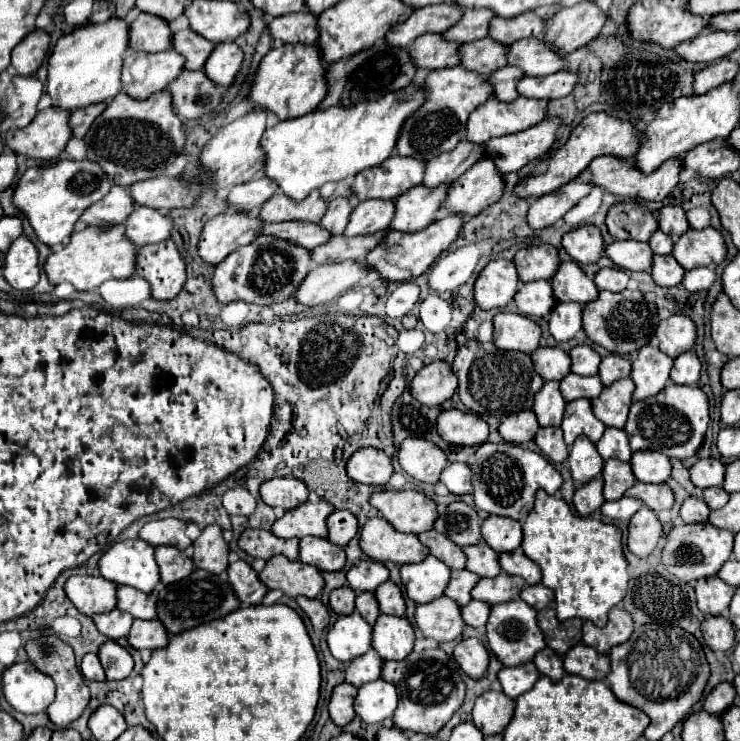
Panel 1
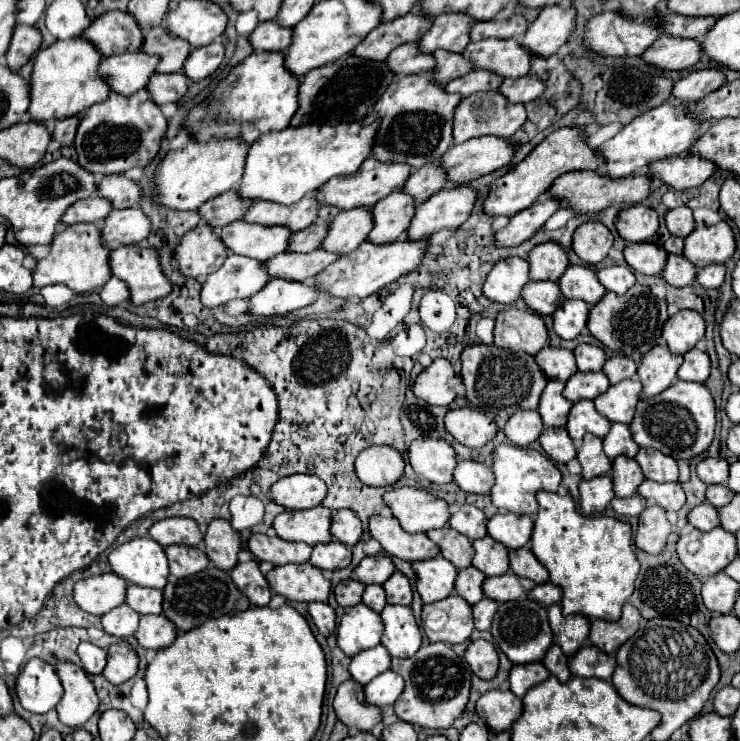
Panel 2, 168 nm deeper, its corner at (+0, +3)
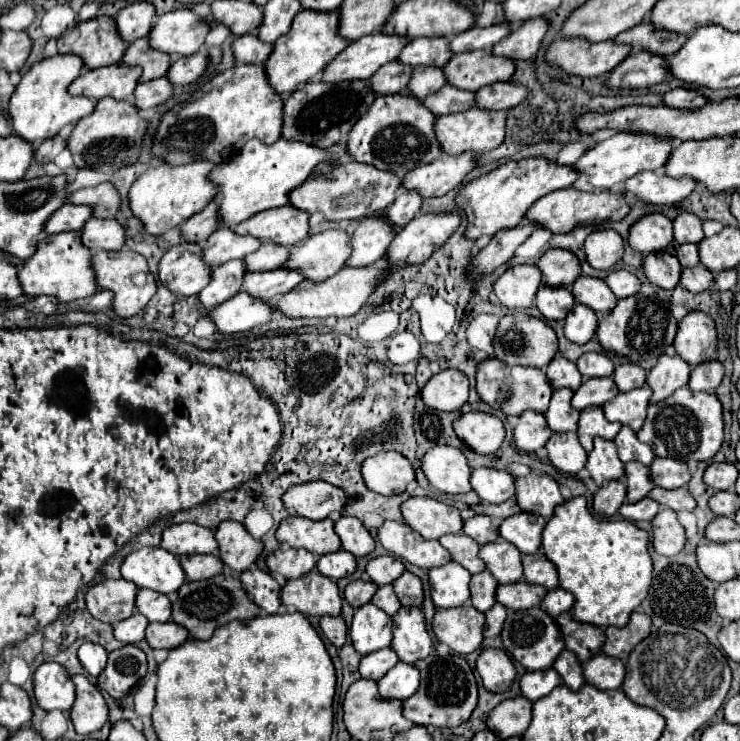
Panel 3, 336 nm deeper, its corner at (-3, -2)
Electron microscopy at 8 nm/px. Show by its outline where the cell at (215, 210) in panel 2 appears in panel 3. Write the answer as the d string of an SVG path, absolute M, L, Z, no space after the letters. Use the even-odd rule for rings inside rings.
M211 201L203 211L195 213L181 225L181 235L189 243L203 245L207 237L219 227L219 221L215 221L215 201Z

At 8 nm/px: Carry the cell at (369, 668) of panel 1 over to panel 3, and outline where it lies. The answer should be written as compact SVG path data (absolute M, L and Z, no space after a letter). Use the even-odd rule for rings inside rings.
M391 647L387 649L381 649L379 653L369 653L361 659L361 665L359 665L359 673L361 677L367 677L367 679L381 679L395 663L397 663L397 655Z

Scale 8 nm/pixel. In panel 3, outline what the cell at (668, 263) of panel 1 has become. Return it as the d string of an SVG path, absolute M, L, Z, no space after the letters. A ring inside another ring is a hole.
M697 265L691 269L683 269L681 285L691 293L701 293L713 285L713 279L715 279L715 275L709 269L705 269L703 265Z

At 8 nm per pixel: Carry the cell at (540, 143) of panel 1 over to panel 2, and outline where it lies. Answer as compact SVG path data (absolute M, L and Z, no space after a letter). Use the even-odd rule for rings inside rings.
M480 136L454 144L440 158L450 182L472 182L484 174L508 166L518 152L518 144L498 136Z

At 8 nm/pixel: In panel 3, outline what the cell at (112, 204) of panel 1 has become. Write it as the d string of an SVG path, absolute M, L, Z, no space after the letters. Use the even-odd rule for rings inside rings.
M67 203L67 205L59 207L49 217L43 231L47 235L63 233L63 231L79 231L79 225L83 225L83 221L87 221L87 217L91 217L91 209L87 209L83 205L69 205Z

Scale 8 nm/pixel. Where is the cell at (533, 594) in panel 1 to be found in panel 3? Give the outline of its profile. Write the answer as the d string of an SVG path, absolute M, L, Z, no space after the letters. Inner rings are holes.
M557 587L557 589L551 589L551 591L547 593L547 597L541 601L541 609L543 609L549 617L555 619L557 615L569 611L569 609L573 607L573 603L575 603L575 597L573 597L571 593L567 593L565 589Z

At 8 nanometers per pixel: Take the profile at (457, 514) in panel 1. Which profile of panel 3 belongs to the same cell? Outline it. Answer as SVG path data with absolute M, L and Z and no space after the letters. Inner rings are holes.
M475 515L473 519L465 521L463 533L467 533L479 545L493 543L493 541L499 539L499 531L493 527L493 523L491 523L491 519L487 515Z

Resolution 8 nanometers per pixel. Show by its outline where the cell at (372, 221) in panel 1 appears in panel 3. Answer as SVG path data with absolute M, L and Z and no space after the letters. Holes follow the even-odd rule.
M337 229L311 235L289 249L283 269L295 269L311 283L325 281L345 265L351 251L347 245L349 237L347 231Z

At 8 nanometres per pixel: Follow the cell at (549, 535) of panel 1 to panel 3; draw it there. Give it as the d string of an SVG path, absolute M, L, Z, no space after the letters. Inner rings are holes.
M575 497L565 501L555 509L555 515L543 529L543 551L547 559L559 571L559 585L575 595L573 617L575 621L597 625L597 627L625 627L629 623L629 615L635 607L641 605L643 597L647 597L651 587L653 563L649 555L649 535L639 529L631 521L599 521L589 509L585 497Z

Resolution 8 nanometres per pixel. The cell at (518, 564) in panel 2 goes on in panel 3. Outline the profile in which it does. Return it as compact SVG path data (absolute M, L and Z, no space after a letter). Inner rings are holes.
M537 551L533 555L523 555L523 567L525 567L525 579L535 585L543 585L547 589L555 589L559 585L557 569L555 565L545 557L543 551Z

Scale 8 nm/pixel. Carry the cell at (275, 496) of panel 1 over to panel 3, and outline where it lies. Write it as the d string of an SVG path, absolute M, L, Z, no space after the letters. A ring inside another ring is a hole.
M311 481L311 483L291 487L283 495L283 503L289 509L293 509L299 517L321 521L329 517L329 513L333 511L343 511L347 497L343 489L327 481Z

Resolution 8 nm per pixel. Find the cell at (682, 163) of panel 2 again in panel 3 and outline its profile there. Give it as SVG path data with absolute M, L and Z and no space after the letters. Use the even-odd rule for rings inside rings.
M643 171L623 185L625 195L631 193L647 205L675 205L693 189L691 181L671 181L671 177L663 177L663 171Z

